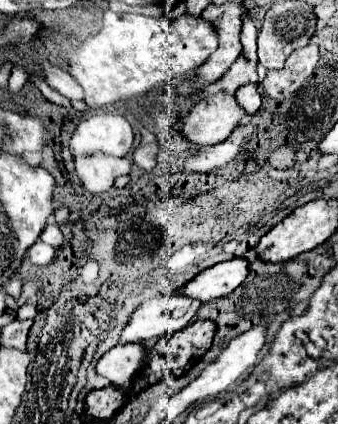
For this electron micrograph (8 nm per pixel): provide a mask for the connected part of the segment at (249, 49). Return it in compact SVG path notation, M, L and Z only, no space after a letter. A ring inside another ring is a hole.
M249 16L243 20L243 32L241 32L241 42L243 42L243 56L257 66L257 28L251 22Z

